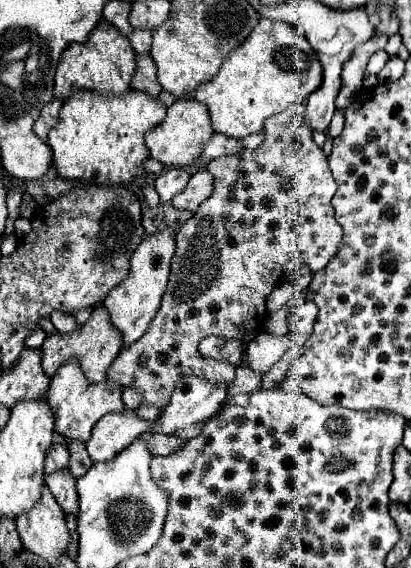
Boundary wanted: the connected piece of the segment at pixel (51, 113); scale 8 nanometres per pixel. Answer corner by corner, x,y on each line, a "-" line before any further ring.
53,100
49,102
43,110
41,110
41,116
35,120
35,126
33,126
33,132
43,140
47,142
47,132
59,122
59,108
61,108
61,100

